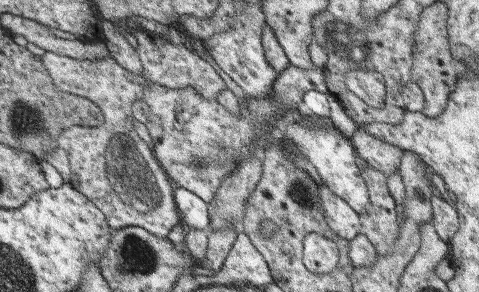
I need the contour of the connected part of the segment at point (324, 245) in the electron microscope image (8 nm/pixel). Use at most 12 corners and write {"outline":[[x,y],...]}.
{"outline":[[311,233],[302,256],[315,274],[331,274],[341,249],[331,237]]}

